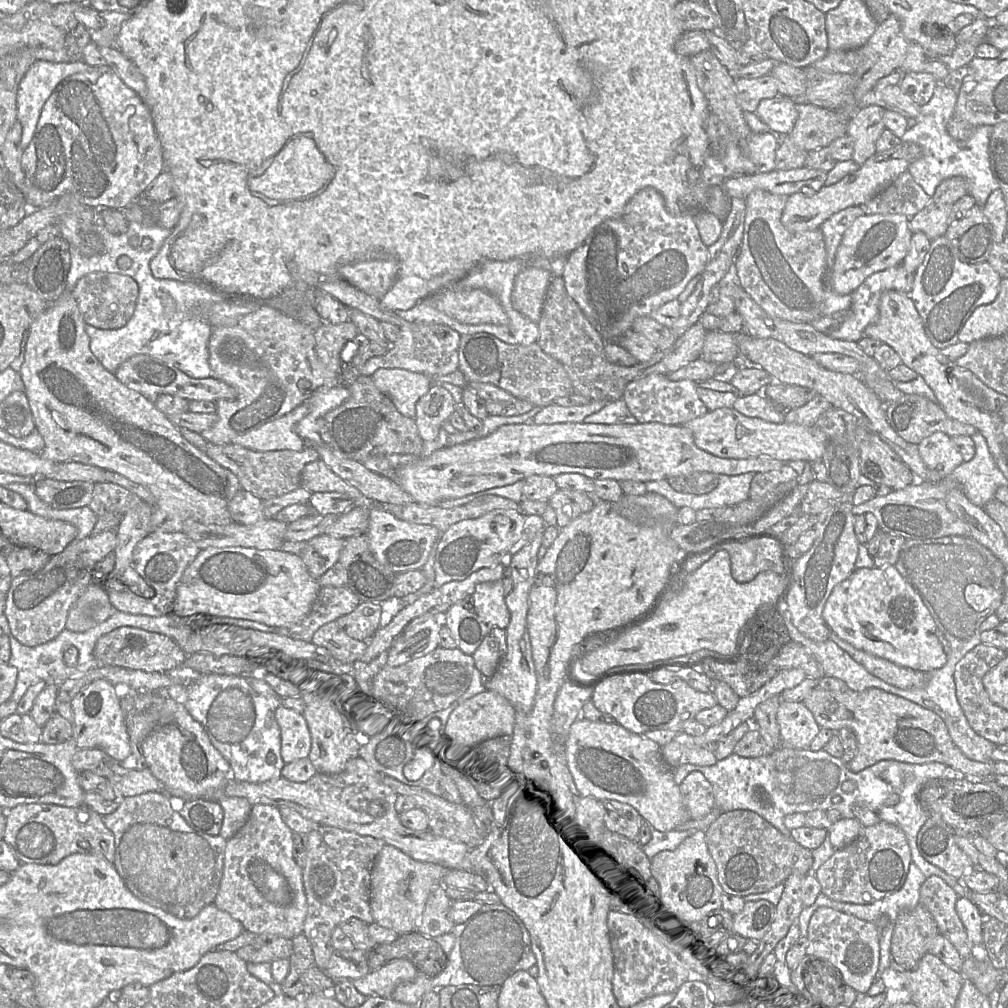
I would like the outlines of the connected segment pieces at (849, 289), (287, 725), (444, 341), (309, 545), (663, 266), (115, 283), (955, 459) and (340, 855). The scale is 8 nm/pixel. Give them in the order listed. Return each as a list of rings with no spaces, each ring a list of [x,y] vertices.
[[[903,214],[862,215],[845,231],[837,249],[826,286],[839,295],[852,294],[870,275],[901,264],[908,253],[912,231]]]
[[[279,706],[275,718],[281,732],[281,755],[285,764],[309,757],[311,734],[301,713]]]
[[[406,322],[399,329],[398,340],[389,345],[389,349],[384,355],[367,360],[360,371],[360,376],[372,376],[380,368],[400,368],[421,373],[427,377],[440,377],[459,368],[460,334],[455,330],[443,324],[422,322]]]
[[[327,534],[316,536],[306,542],[300,557],[314,579],[318,580],[339,561],[344,543],[345,539],[334,538]]]
[[[649,187],[640,190],[628,201],[621,216],[602,222],[578,248],[568,255],[562,278],[567,294],[577,303],[587,320],[606,342],[614,342],[632,329],[632,324],[636,318],[650,316],[654,310],[670,301],[676,300],[691,280],[701,276],[706,267],[707,259],[708,247],[703,244],[700,238],[694,215],[675,216],[671,214],[665,206],[663,196],[654,188]]]
[[[93,272],[80,278],[72,291],[68,293],[71,293],[76,300],[86,324],[100,329],[118,329],[129,321],[135,310],[138,285],[129,276],[110,272]]]
[[[943,432],[933,433],[917,446],[923,462],[931,471],[933,482],[949,476],[963,463],[962,455],[954,446],[951,437]]]
[[[316,826],[308,835],[308,850],[303,867],[303,885],[307,901],[307,915],[303,925],[303,933],[312,947],[315,964],[325,971],[334,951],[331,943],[333,930],[350,918],[358,918],[367,925],[374,922],[370,907],[370,881],[374,861],[378,853],[386,845],[382,839],[372,836],[361,836],[355,832],[331,826]]]

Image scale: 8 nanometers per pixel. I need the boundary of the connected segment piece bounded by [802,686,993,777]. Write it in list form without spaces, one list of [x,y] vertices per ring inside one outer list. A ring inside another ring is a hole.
[[[816,686],[802,702],[811,711],[821,728],[831,729],[836,733],[842,728],[849,728],[853,731],[857,739],[857,752],[847,765],[854,773],[881,760],[897,760],[912,764],[940,762],[961,771],[966,776],[992,776],[993,762],[982,763],[968,759],[953,743],[945,722],[936,713],[900,696],[879,688],[868,688],[857,692],[846,688],[842,691],[828,691]]]

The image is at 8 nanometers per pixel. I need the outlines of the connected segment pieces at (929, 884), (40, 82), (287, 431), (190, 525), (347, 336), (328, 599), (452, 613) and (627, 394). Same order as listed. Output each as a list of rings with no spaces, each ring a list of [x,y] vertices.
[[[939,876],[926,878],[920,888],[919,904],[933,917],[939,933],[945,936],[965,959],[971,956],[973,943],[969,940],[957,912],[959,896]]]
[[[36,60],[28,69],[16,96],[17,120],[22,126],[20,146],[23,150],[30,144],[41,110],[56,86],[65,78],[90,68],[82,60],[65,63]]]
[[[303,402],[282,417],[236,437],[232,444],[259,452],[275,450],[302,451],[305,442],[297,434],[296,425],[308,412],[309,406],[306,402]]]
[[[265,518],[252,525],[234,521],[227,525],[203,524],[196,520],[186,520],[182,532],[201,550],[210,546],[279,550],[285,541],[287,525],[275,518]]]
[[[351,321],[335,325],[322,324],[314,331],[317,357],[328,370],[338,372],[344,346],[358,333],[357,326]]]
[[[324,586],[302,620],[292,625],[272,627],[271,631],[297,640],[312,641],[321,626],[351,613],[359,603],[358,597],[347,586]]]
[[[501,580],[477,584],[469,597],[454,604],[443,616],[446,626],[458,648],[465,654],[473,655],[493,628],[506,629],[510,622],[510,612],[506,605],[505,593]]]
[[[654,374],[626,385],[622,400],[637,423],[660,423],[684,426],[689,421],[705,415],[709,410],[697,393],[697,383],[691,380],[671,381],[666,375]]]

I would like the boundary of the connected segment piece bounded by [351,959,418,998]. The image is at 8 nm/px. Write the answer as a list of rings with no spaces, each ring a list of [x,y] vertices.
[[[395,959],[385,963],[380,969],[351,981],[355,988],[366,997],[391,998],[399,984],[413,980],[417,974],[418,970],[410,961]]]

